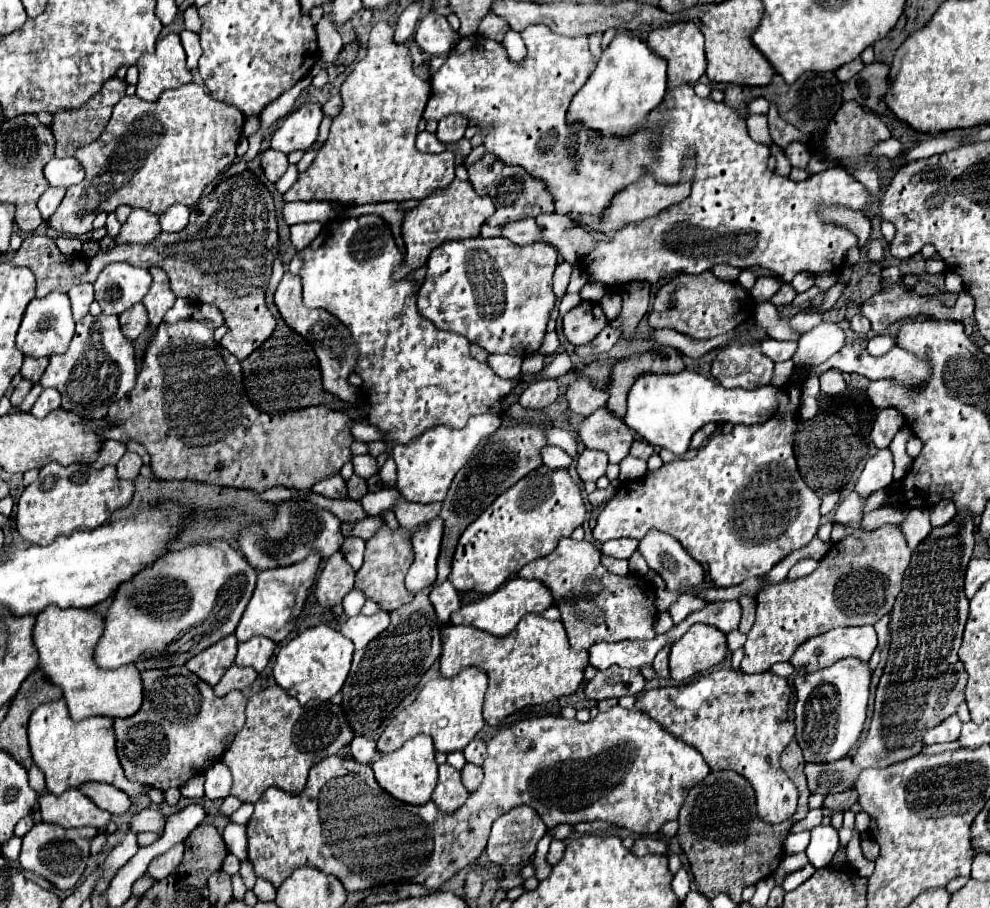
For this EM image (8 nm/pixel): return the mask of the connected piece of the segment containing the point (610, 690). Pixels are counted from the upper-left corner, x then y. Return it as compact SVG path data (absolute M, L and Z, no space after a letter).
M609 667L605 671L597 671L597 675L587 683L585 695L589 699L601 701L609 697L623 697L623 695L637 695L645 687L645 679L637 669L623 669L623 667Z

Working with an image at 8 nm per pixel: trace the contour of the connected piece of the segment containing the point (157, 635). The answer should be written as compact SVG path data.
M223 539L189 543L183 549L175 549L167 555L161 555L161 559L157 557L155 563L143 567L137 575L117 587L115 597L105 615L103 635L95 645L95 663L101 669L135 665L139 671L185 665L191 657L235 631L253 595L255 579L257 573L249 567L245 557Z

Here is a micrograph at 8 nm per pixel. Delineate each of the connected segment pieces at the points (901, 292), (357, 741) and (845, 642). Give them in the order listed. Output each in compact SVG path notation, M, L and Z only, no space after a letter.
M887 267L887 269L883 269L883 277L889 281L889 287L887 287L885 291L875 293L869 301L863 303L861 313L871 321L871 329L875 331L875 333L869 333L869 335L881 335L883 329L887 329L887 327L889 327L893 321L897 321L897 319L915 317L915 315L927 315L927 317L931 317L931 319L955 319L955 321L961 321L963 315L967 317L967 311L973 309L973 303L971 303L971 301L957 301L955 307L945 307L945 305L941 305L939 301L933 298L919 297L919 295L915 295L915 293L911 293L911 291L905 291L903 287L897 285L899 275L901 275L901 271L899 271L897 267Z
M357 735L353 741L351 741L351 753L353 753L353 759L359 761L359 763L371 763L373 755L377 751L377 743L365 735Z
M837 627L829 633L811 637L793 655L795 671L817 671L843 657L857 657L867 663L877 647L877 633L869 627Z

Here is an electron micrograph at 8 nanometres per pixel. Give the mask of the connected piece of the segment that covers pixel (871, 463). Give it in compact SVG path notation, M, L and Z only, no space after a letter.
M889 447L879 449L867 463L855 485L861 497L867 497L883 487L889 487L893 481L893 455Z

